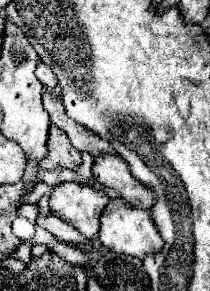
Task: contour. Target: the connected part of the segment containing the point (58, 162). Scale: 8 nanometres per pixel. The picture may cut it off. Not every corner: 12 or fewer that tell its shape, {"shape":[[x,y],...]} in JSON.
{"shape":[[49,126],[43,170],[69,168],[81,164],[65,132]]}

